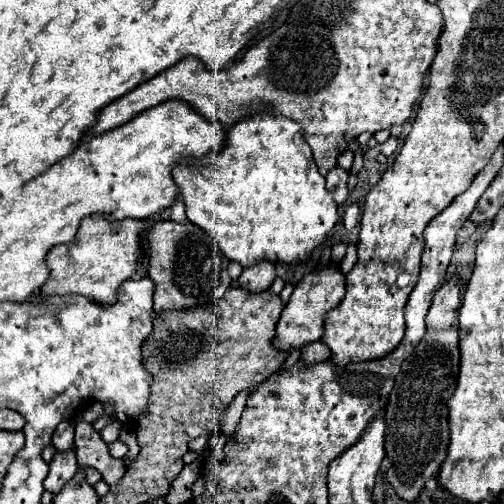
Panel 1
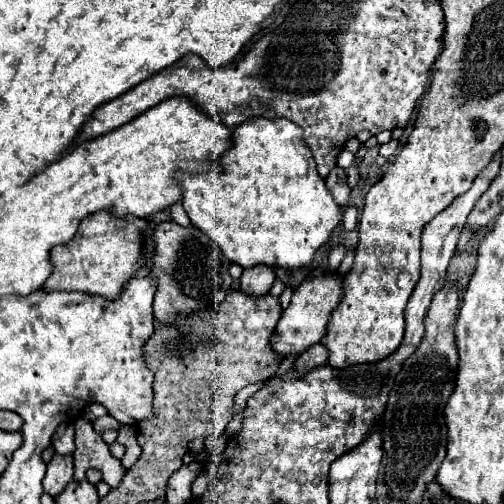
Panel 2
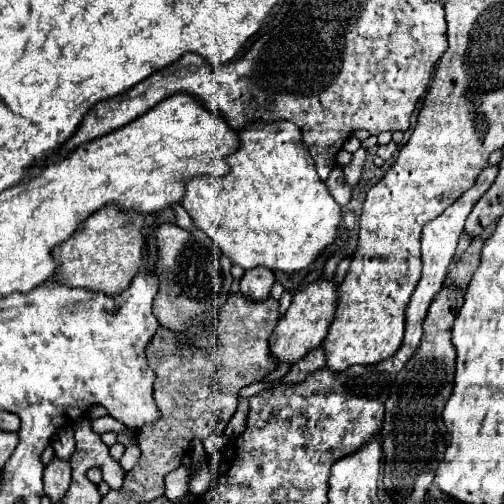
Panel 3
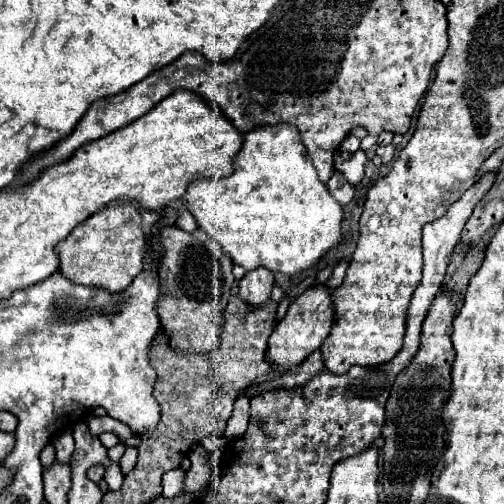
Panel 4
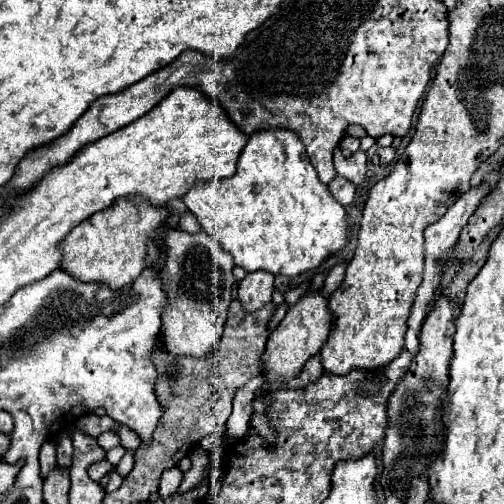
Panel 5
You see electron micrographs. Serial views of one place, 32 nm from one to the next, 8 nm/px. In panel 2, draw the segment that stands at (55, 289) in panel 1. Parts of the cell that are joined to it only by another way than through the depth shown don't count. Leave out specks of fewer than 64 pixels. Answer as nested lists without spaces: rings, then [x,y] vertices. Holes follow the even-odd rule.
[[[100,210],[84,218],[70,244],[60,244],[52,248],[50,256],[54,272],[44,284],[46,290],[78,290],[114,300],[122,292],[124,284],[138,270],[143,245],[141,232],[146,229],[148,221],[149,219],[138,216],[116,218],[110,210]]]

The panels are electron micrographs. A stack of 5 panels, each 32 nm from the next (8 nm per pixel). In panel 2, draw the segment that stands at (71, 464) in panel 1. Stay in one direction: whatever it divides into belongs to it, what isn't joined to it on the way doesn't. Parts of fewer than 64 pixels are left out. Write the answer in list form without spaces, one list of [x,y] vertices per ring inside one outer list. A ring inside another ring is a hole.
[[[56,454],[48,468],[46,468],[46,476],[44,476],[44,492],[50,494],[52,498],[60,496],[60,492],[64,492],[64,488],[68,486],[68,482],[72,480],[72,456],[60,456]]]

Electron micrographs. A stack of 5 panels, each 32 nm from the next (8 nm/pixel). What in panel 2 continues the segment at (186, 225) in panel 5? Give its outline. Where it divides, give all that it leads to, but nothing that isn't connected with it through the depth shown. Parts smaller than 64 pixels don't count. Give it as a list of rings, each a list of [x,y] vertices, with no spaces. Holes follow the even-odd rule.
[[[176,202],[176,204],[172,206],[172,218],[174,218],[174,222],[180,224],[180,226],[192,226],[190,218],[186,216],[186,212],[184,212],[184,208],[182,208],[182,202]]]

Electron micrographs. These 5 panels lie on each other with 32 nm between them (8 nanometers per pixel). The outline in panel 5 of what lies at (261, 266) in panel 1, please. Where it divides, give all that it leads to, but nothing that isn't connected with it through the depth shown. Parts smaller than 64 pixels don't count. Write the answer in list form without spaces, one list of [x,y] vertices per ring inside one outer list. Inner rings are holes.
[[[256,270],[246,274],[246,278],[238,284],[238,300],[244,312],[256,312],[272,300],[274,276],[264,270]]]

